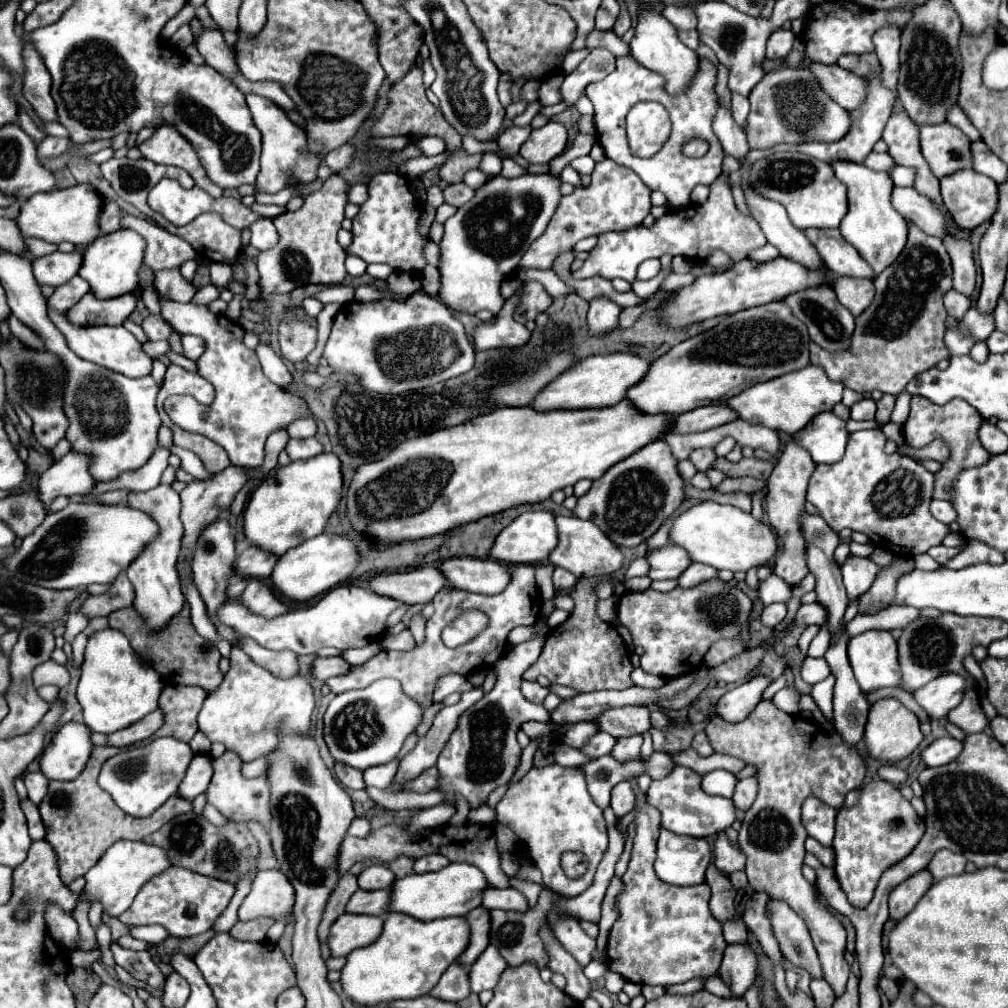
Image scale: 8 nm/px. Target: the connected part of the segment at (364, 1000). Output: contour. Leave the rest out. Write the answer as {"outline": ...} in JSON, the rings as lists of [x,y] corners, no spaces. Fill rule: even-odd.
{"outline":[[[389,913],[381,937],[373,945],[355,949],[351,955],[347,955],[347,965],[341,971],[343,991],[359,1005],[379,1005],[379,1003],[391,1003],[395,999],[415,999],[427,995],[439,981],[443,971],[459,959],[459,955],[467,949],[467,945],[469,945],[469,923],[465,917],[415,921],[415,917],[405,913]]]}

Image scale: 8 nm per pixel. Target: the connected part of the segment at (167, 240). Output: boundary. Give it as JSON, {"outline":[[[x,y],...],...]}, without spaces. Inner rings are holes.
{"outline":[[[123,215],[121,227],[123,229],[133,229],[141,237],[145,237],[145,241],[147,241],[145,267],[151,269],[151,273],[181,267],[185,261],[197,257],[195,249],[191,249],[191,245],[187,241],[183,241],[177,235],[171,235],[163,227],[153,225],[145,219]]]}

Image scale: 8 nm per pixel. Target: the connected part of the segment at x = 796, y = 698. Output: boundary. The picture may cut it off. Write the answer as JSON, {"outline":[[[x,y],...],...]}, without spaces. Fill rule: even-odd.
{"outline":[[[795,687],[793,689],[781,689],[775,697],[773,697],[775,705],[779,705],[779,709],[787,711],[787,713],[801,713],[801,707],[799,707],[799,701],[801,701],[801,691],[797,691]]]}

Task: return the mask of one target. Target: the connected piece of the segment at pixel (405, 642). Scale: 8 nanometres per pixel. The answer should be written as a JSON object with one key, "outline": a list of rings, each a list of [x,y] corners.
{"outline":[[[403,629],[397,635],[387,635],[381,639],[381,649],[385,649],[385,651],[389,651],[389,649],[407,651],[407,649],[413,649],[413,645],[415,645],[415,641],[413,641],[413,635],[409,629]]]}

